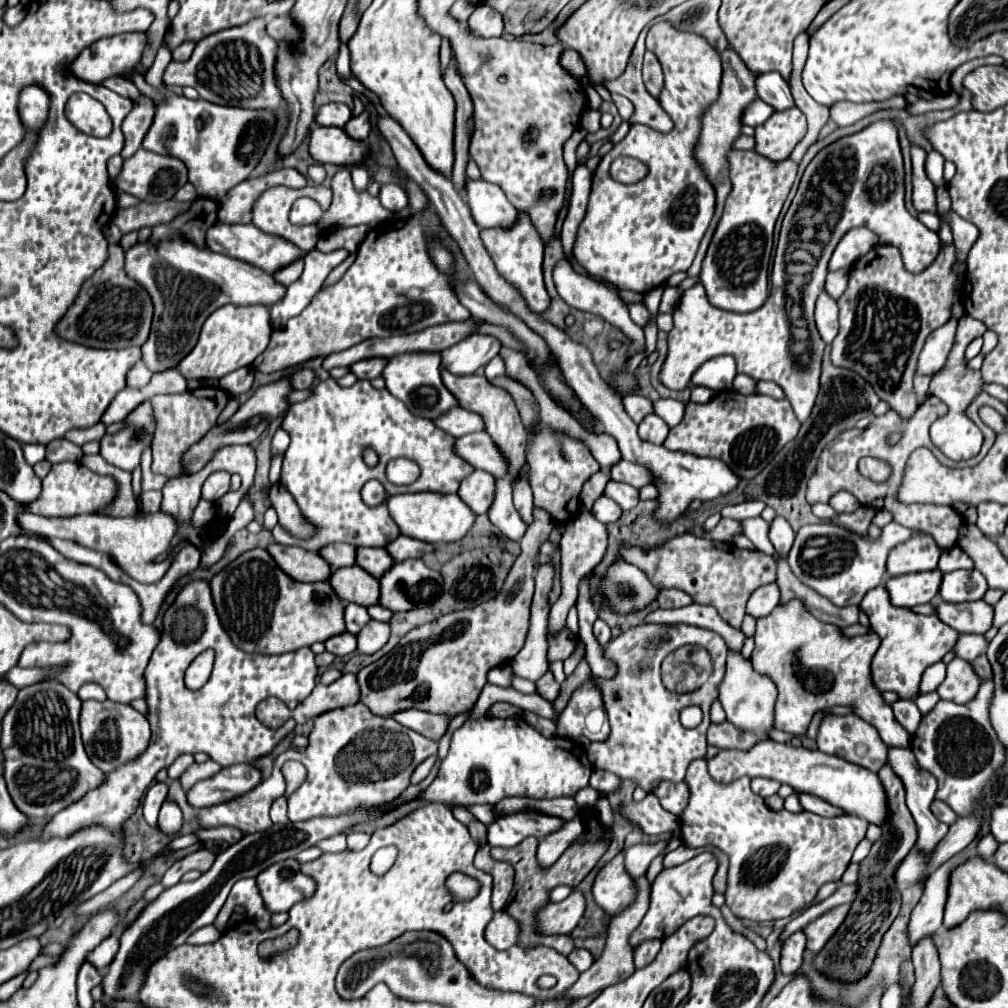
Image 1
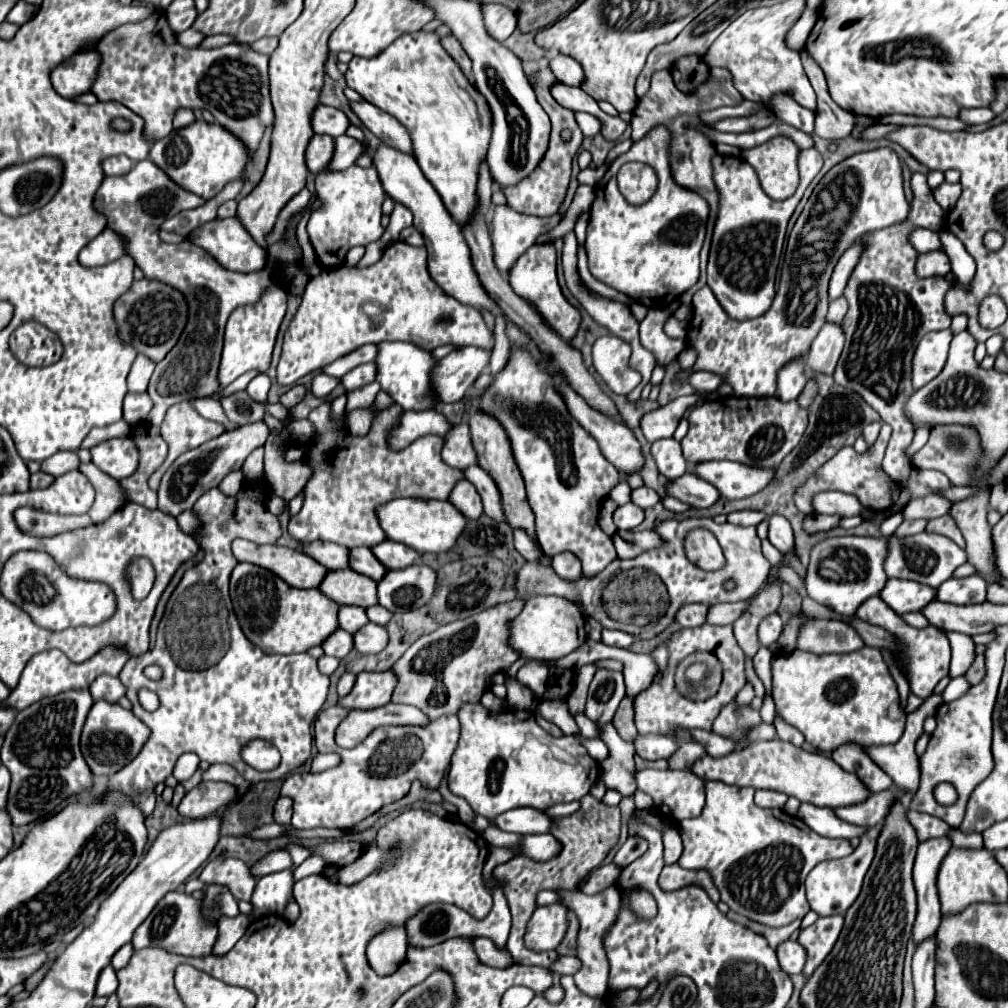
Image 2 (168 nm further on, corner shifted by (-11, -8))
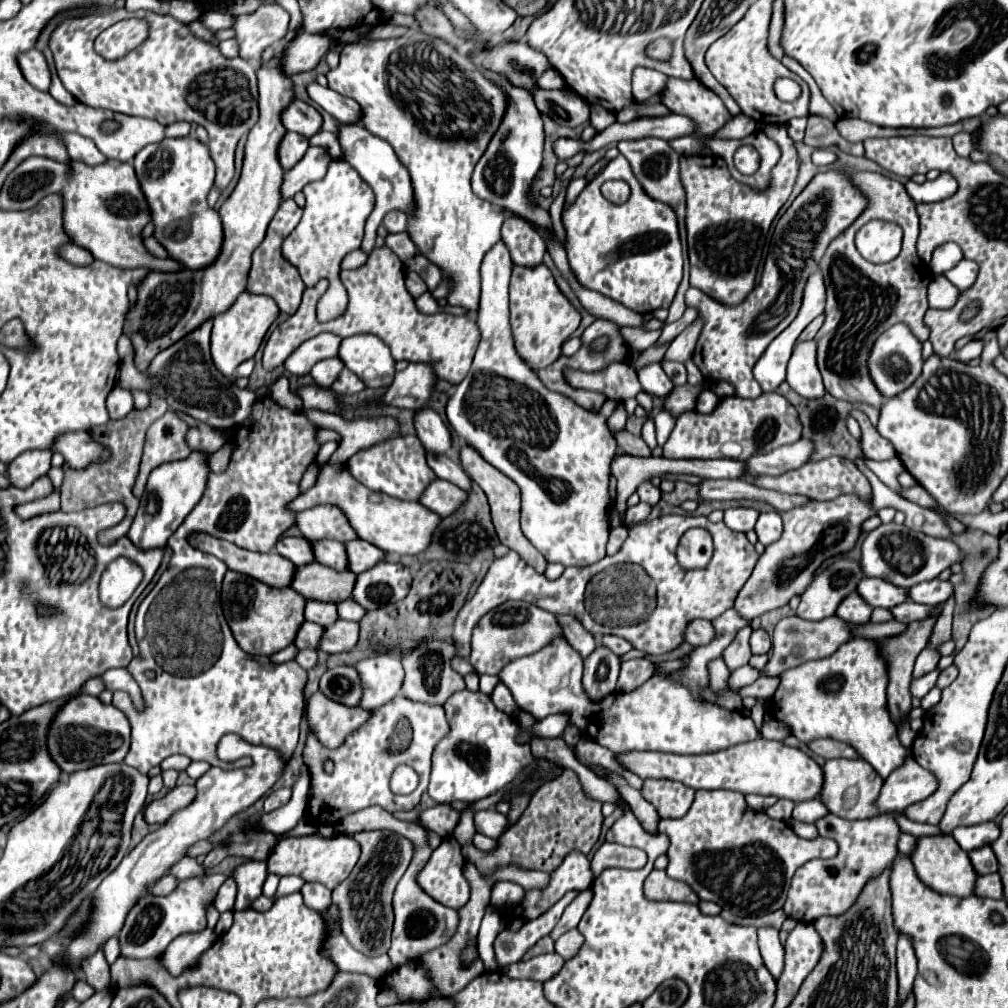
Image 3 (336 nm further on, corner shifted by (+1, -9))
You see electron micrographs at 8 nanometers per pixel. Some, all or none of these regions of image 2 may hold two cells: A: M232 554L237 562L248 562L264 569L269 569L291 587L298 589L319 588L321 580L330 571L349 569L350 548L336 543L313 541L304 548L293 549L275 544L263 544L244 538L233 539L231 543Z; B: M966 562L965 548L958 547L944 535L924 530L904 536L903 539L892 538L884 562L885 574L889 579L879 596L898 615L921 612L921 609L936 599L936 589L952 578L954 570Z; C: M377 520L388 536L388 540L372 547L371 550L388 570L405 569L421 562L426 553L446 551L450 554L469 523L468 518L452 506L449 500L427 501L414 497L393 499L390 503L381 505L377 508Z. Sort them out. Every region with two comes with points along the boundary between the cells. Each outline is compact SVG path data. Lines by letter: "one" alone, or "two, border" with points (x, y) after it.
A: two, border (302, 549), (315, 559), (328, 569)
B: two, border (889, 578), (905, 578), (932, 586), (935, 589)
C: two, border (388, 540), (403, 542), (423, 555)

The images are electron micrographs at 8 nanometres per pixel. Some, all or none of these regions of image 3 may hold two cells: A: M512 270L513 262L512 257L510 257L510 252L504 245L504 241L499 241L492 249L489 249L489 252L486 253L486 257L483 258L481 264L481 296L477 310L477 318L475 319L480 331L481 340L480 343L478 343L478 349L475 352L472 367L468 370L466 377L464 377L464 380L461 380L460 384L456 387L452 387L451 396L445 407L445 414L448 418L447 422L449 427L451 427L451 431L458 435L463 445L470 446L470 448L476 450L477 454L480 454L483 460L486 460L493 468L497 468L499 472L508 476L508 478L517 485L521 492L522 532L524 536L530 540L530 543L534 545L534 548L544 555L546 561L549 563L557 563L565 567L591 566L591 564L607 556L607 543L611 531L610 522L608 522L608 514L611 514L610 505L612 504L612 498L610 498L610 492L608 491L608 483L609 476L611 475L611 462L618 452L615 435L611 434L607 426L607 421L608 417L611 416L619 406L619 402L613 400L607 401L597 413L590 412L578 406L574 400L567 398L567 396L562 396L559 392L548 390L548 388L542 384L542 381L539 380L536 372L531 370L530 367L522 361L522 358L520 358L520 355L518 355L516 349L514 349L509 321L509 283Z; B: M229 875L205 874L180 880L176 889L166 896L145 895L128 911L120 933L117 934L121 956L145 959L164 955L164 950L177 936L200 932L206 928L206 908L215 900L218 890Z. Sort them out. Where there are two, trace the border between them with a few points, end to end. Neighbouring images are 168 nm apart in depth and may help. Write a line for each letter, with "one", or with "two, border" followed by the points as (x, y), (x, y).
A: one
B: one

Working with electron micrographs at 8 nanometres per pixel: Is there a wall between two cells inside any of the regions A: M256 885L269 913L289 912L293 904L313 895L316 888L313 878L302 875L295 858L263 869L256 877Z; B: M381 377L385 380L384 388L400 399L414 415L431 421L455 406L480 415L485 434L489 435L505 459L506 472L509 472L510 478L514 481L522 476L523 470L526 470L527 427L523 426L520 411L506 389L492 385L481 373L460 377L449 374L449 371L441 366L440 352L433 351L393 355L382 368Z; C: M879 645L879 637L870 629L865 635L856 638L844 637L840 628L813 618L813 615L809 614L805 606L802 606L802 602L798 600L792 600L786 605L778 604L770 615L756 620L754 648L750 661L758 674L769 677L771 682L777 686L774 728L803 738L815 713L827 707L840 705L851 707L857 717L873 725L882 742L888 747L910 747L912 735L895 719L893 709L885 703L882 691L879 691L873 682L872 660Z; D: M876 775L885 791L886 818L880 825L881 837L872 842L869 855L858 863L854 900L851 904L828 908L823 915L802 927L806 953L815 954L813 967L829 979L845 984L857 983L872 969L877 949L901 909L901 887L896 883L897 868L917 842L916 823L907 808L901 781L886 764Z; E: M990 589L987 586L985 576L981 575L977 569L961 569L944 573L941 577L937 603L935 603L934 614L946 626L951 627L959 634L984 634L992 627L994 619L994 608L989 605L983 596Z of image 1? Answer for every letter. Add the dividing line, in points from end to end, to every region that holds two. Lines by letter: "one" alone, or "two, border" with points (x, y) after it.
A: one
B: two, border (442, 368), (440, 371), (442, 384), (458, 405)
C: one
D: two, border (850, 904), (844, 918), (816, 954)
E: two, border (982, 600), (979, 598), (964, 602), (939, 601)

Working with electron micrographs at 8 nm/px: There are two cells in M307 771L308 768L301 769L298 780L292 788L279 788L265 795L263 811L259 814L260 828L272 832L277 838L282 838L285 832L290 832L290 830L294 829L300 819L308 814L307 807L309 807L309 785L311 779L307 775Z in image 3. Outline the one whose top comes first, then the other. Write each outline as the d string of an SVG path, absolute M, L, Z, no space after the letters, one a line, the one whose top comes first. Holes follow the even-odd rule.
M302 768L297 782L292 787L292 794L288 803L276 811L259 814L259 827L272 832L277 838L282 838L285 832L294 829L300 819L307 815L309 807L310 776L308 768Z
M283 787L267 793L267 795L265 795L262 812L269 813L280 809L280 807L288 803L292 792L293 790L291 787Z

